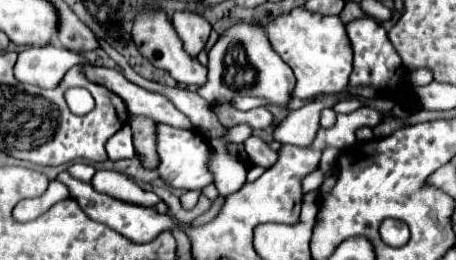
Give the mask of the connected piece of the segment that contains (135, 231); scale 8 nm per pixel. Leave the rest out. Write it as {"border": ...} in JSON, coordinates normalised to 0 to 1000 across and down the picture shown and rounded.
{"border":[[[147,658],[129,665],[125,688],[138,696],[138,704],[151,719],[156,758],[160,758],[164,773],[173,773],[173,788],[178,788],[178,804],[191,819],[191,835],[200,835],[204,850],[217,850],[217,858],[243,873],[248,888],[274,904],[279,919],[287,919],[287,927],[296,927],[296,935],[322,935],[322,927],[331,927],[340,904],[349,904],[353,888],[379,888],[384,873],[397,881],[401,896],[419,888],[419,865],[414,865],[414,858],[401,858],[401,850],[393,850],[393,842],[384,842],[384,835],[375,835],[375,827],[353,827],[353,819],[340,812],[336,796],[287,788],[287,781],[270,781],[270,773],[261,773],[261,765],[248,765],[248,758],[239,758],[239,750],[213,742],[195,704],[182,704],[182,696],[160,688]]]}

